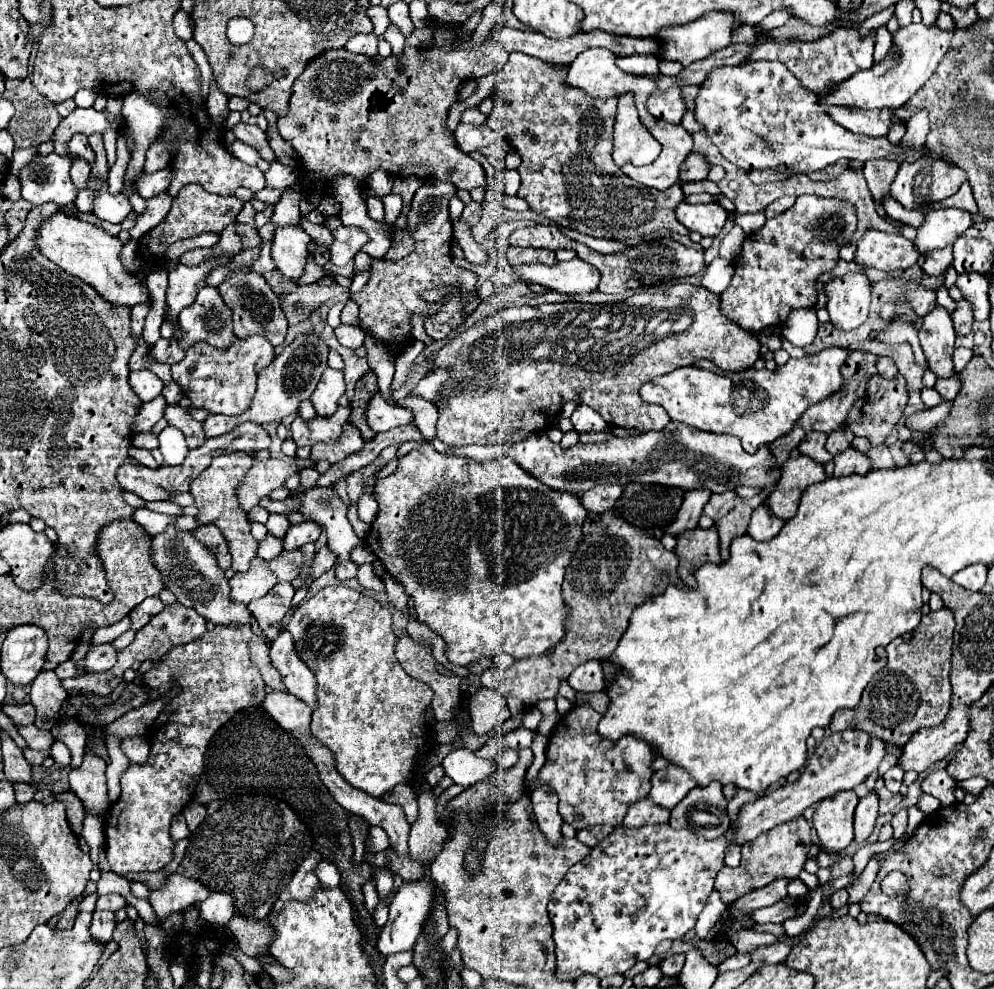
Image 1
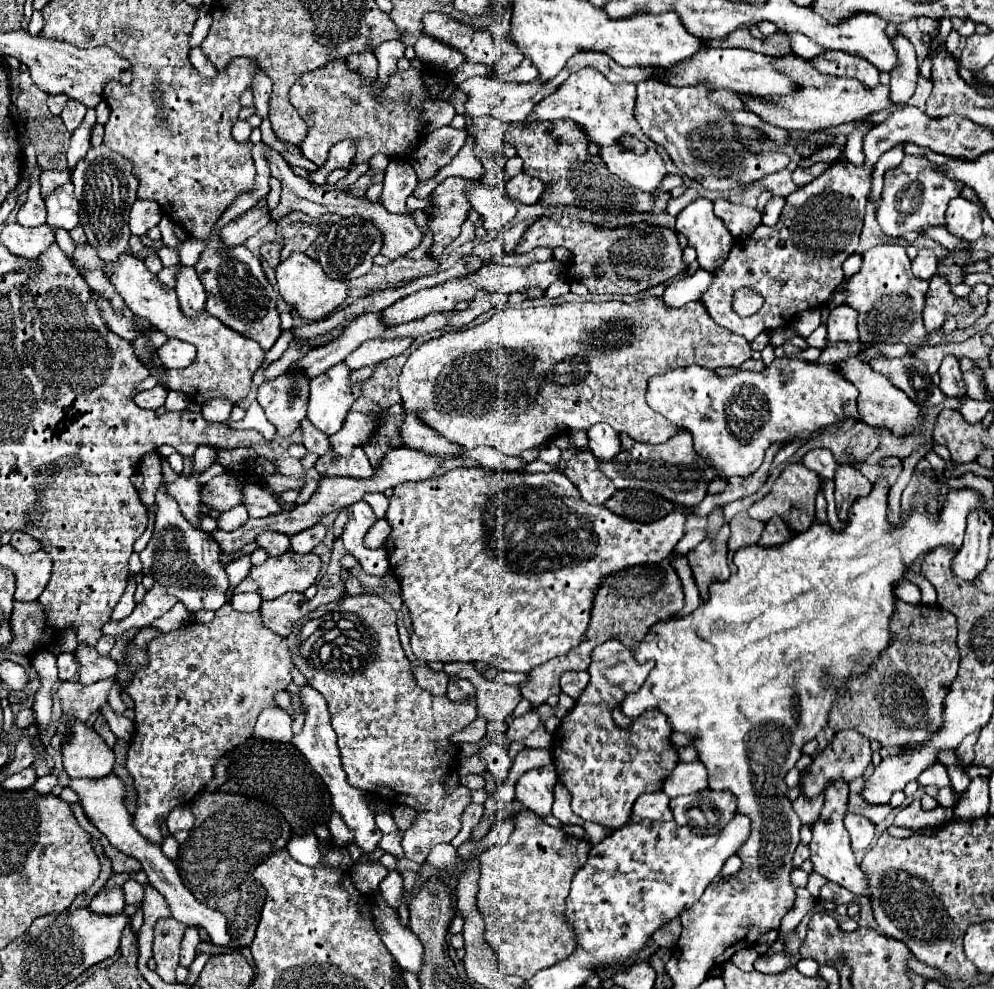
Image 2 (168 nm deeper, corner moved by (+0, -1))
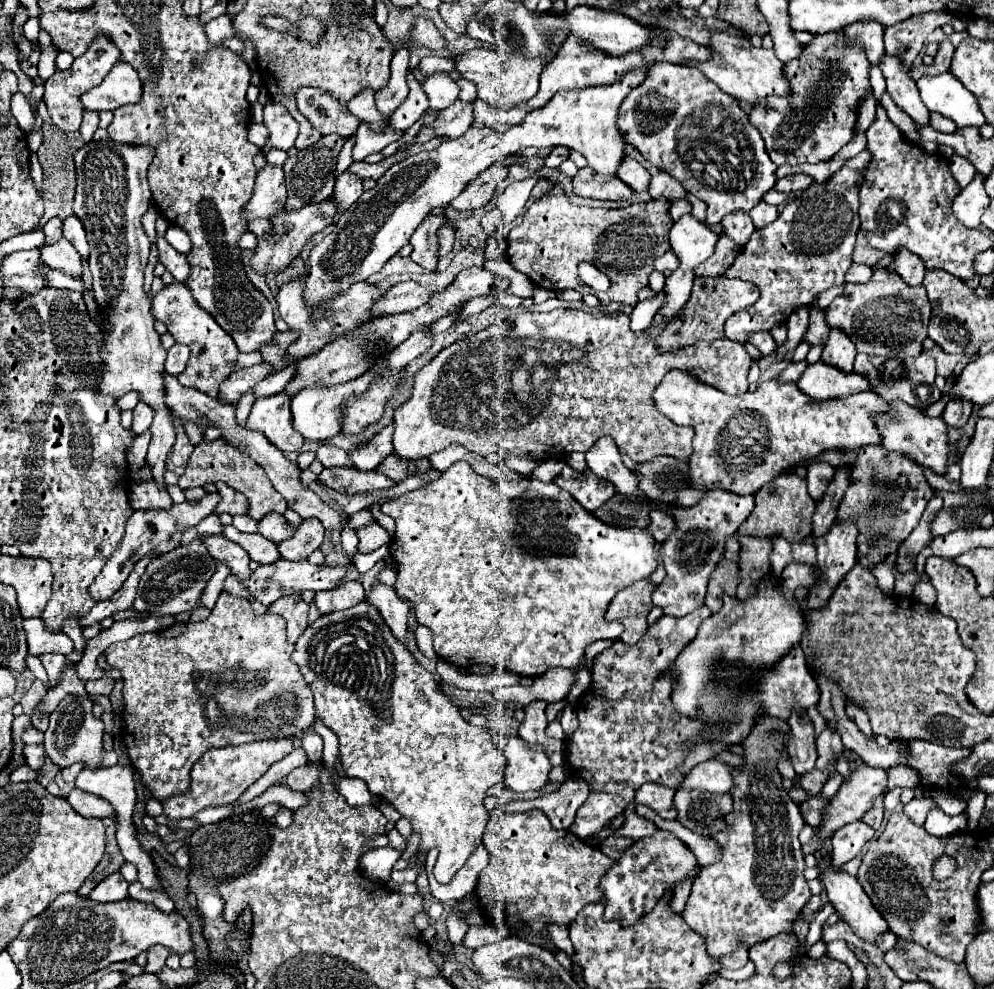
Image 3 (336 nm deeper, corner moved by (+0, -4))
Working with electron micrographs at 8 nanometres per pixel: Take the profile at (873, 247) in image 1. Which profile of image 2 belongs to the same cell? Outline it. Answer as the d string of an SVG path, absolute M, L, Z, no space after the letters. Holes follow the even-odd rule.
M885 243L877 245L863 253L863 265L857 275L853 275L845 289L845 303L859 311L859 337L867 343L907 343L907 345L921 345L925 341L925 327L923 327L923 301L925 301L927 281L913 277L911 261L903 245Z

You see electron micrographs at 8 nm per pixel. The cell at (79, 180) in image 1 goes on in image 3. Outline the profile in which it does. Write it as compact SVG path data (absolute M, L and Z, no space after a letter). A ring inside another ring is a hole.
M83 110L83 122L81 122L81 136L85 142L89 142L93 138L93 132L97 130L99 126L99 112L89 112L89 110Z

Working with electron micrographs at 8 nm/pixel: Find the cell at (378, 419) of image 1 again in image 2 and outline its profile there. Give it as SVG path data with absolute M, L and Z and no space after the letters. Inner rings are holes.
M409 413L403 417L403 425L399 429L401 439L407 447L413 449L421 449L433 455L441 455L441 457L455 457L457 453L461 453L463 449L451 441L447 441L445 437L441 437L435 429L431 429L429 425L425 425L425 421L421 421L421 417L415 417L417 413Z

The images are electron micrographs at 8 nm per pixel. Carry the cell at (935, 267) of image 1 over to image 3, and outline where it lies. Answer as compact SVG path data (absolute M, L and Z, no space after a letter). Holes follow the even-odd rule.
M899 250L893 258L893 262L887 266L887 272L897 272L901 280L909 286L919 286L925 276L925 268L917 256L913 256L909 250Z

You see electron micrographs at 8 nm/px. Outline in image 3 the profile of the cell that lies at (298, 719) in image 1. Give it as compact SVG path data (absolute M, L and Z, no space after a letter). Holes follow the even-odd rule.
M293 738L283 740L261 740L261 742L249 742L239 746L225 746L225 748L213 748L207 750L197 764L191 768L191 786L189 792L169 796L163 802L163 812L169 818L171 824L175 824L181 818L191 818L197 812L201 812L207 806L227 806L239 800L239 796L255 782L259 780L273 762L281 760L285 754L293 750Z

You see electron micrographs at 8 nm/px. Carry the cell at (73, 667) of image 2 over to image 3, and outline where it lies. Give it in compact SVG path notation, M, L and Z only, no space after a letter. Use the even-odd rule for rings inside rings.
M41 654L41 664L45 666L49 680L51 682L59 682L59 674L61 670L67 666L67 658L63 654Z

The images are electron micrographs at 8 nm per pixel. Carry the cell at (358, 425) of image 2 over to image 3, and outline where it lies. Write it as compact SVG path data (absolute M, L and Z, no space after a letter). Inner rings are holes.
M387 426L371 442L367 442L365 446L349 452L351 460L355 462L355 466L359 470L363 470L363 472L375 470L393 452L391 436L393 436L393 426Z

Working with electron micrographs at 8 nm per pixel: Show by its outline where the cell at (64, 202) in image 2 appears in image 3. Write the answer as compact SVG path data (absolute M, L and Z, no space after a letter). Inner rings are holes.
M71 216L63 222L63 226L65 226L63 236L73 244L73 248L81 254L81 258L87 260L89 258L89 244L87 244L87 238L85 238L83 224L75 216Z

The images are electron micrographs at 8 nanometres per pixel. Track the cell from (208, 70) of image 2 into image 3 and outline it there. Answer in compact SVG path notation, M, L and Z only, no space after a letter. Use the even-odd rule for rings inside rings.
M227 14L213 18L213 20L205 26L205 32L207 32L209 42L221 44L221 40L223 40L225 36L233 36L233 32L231 32L231 18L229 18Z

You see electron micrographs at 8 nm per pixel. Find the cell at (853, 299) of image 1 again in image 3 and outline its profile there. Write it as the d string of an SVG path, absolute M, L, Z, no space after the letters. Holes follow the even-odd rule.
M831 330L821 360L843 372L851 372L853 358L855 358L855 344L841 330Z

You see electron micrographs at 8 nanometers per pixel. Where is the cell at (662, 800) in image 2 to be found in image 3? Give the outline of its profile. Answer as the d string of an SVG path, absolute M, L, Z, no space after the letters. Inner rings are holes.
M643 784L637 790L635 804L649 806L651 810L655 810L665 820L675 820L677 810L673 808L673 794L675 794L673 788L665 788L661 784Z

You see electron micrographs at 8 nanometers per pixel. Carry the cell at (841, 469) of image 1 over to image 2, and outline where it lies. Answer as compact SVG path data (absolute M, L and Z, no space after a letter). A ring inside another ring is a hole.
M837 463L835 469L835 501L839 519L847 517L851 503L871 491L869 479L851 463Z

